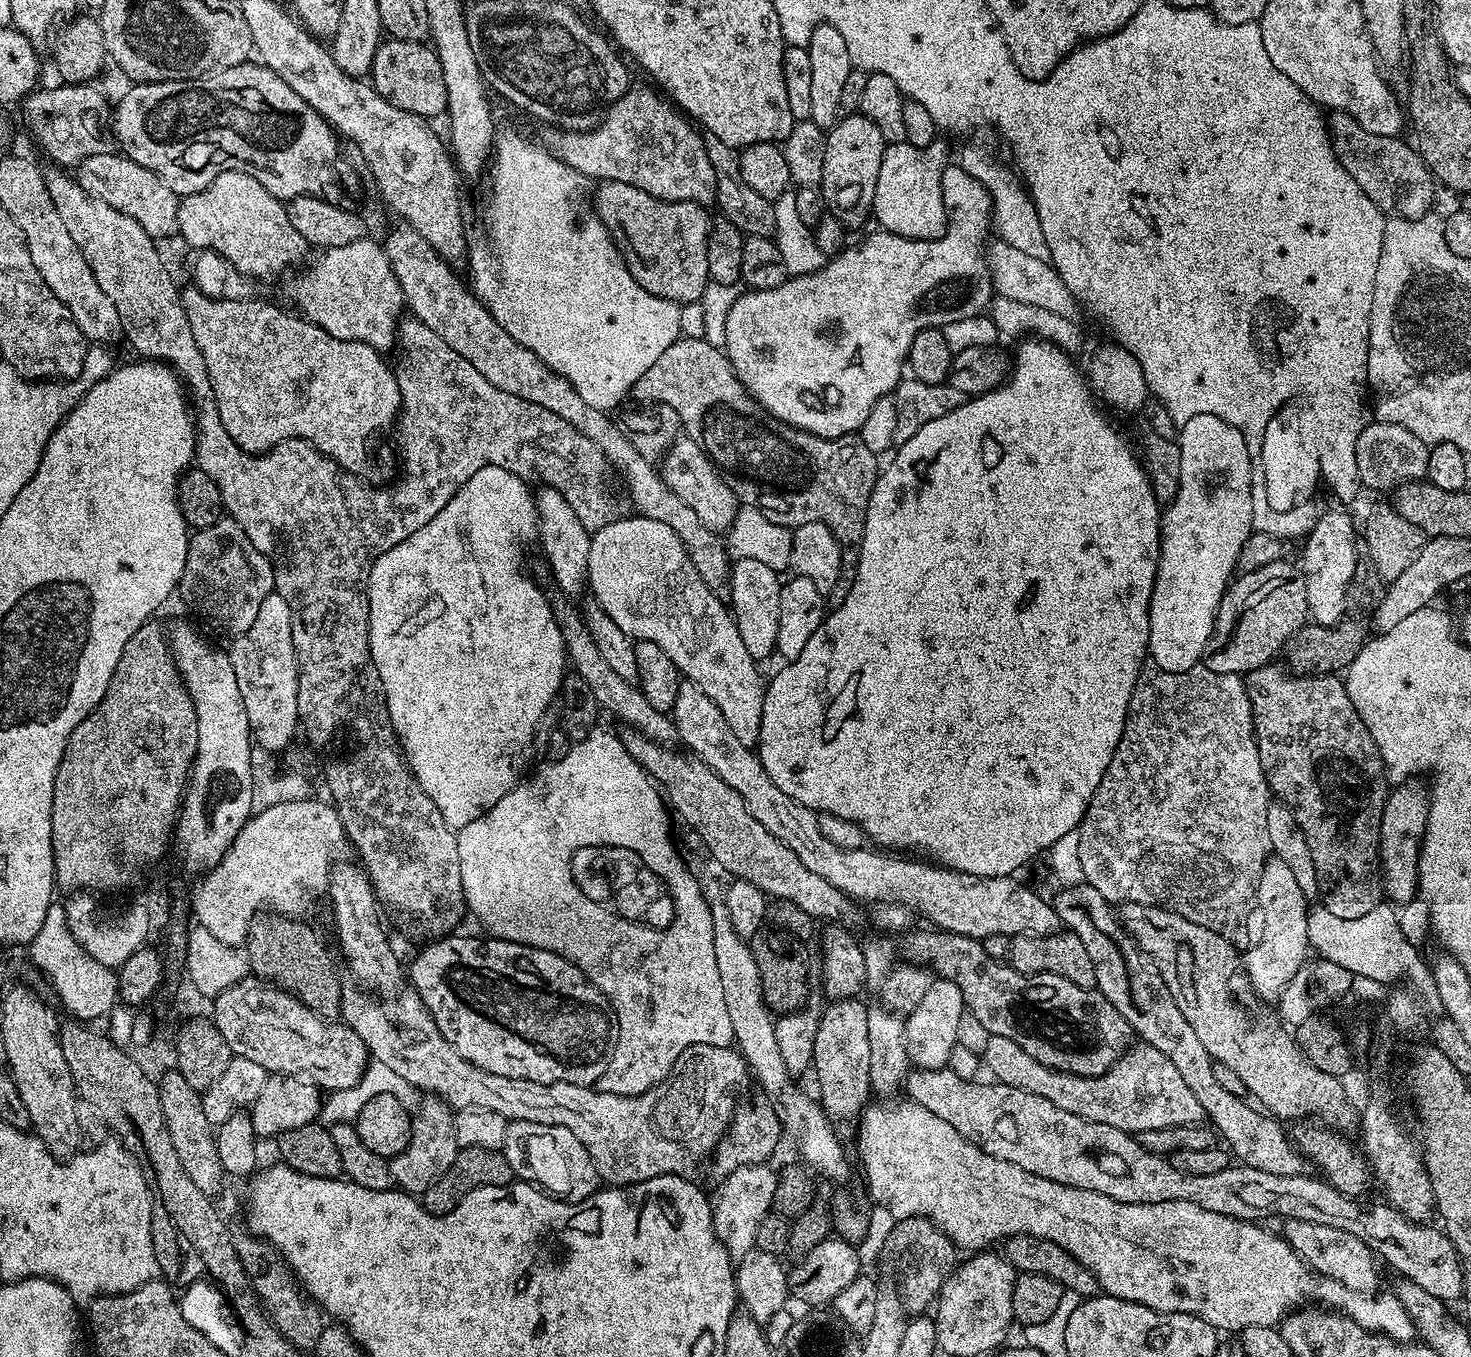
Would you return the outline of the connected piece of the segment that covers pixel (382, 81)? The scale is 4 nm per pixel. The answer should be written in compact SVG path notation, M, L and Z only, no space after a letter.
M389 39L378 46L374 54L370 83L398 110L406 110L415 116L433 118L448 107L446 82L440 60L431 45L419 40Z

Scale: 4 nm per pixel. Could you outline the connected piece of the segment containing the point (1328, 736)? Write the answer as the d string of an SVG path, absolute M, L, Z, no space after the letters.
M1276 662L1263 664L1261 668L1255 668L1254 671L1247 673L1244 681L1248 697L1252 703L1256 745L1258 746L1264 777L1271 795L1292 812L1298 828L1305 835L1311 857L1314 860L1314 870L1317 871L1318 896L1323 907L1328 908L1330 914L1335 914L1337 918L1362 918L1362 914L1370 914L1370 910L1374 910L1374 906L1378 906L1385 899L1384 883L1380 877L1380 827L1382 826L1382 810L1385 802L1388 801L1390 781L1386 775L1384 759L1380 757L1378 746L1374 742L1366 722L1354 706L1354 702L1348 697L1345 681L1339 675L1297 675L1296 672L1287 667L1281 666L1279 668L1278 665L1279 663Z

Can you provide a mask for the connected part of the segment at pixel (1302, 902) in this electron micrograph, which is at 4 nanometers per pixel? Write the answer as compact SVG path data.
M1269 858L1256 884L1252 913L1248 916L1248 945L1242 948L1242 972L1264 1000L1279 1001L1284 988L1310 956L1308 942L1309 897L1304 896L1286 862Z

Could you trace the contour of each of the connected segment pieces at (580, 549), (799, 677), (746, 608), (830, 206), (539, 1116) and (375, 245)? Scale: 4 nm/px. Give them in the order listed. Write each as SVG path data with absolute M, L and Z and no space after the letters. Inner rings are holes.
M547 486L541 487L541 489L541 492L539 493L537 491L534 496L534 520L537 525L540 523L540 548L544 551L545 558L548 559L548 566L556 578L557 586L560 587L559 595L567 598L569 601L576 602L579 601L578 598L583 592L585 595L586 589L588 588L588 563L590 562L590 542L592 541L592 537L582 526L582 522L578 522L578 514L574 514L574 510L570 510L570 502L566 502L566 498L562 498L562 494L558 494L558 490Z
M1028 338L1028 339L1025 339L1025 340L1024 340L1024 341L1023 341L1023 343L1024 343L1024 342L1025 342L1025 344L1024 344L1024 345L1022 345L1022 346L1021 346L1021 348L1020 348L1020 349L1018 349L1018 350L1017 350L1017 352L1016 352L1016 356L1015 356L1015 352L1014 352L1014 360L1015 360L1015 364L1014 364L1014 367L1013 367L1013 368L1012 368L1012 369L1011 369L1011 372L1010 372L1010 375L1009 375L1009 377L1008 377L1008 379L1007 379L1007 380L1005 380L1005 381L1004 381L1004 383L1003 383L1003 384L1001 384L1001 385L1000 385L1000 387L998 387L998 388L993 388L993 389L992 389L992 391L990 391L990 392L981 392L981 393L979 393L979 394L976 394L976 395L973 395L973 396L972 396L972 397L971 397L971 398L968 398L968 399L965 399L965 401L964 401L964 404L963 404L963 405L962 405L962 406L958 406L958 410L950 410L950 414L942 414L942 418L934 418L934 422L926 422L926 426L922 426L922 430L918 430L918 434L914 434L914 438L910 438L910 439L909 439L909 440L905 440L905 441L903 441L903 443L901 443L901 444L900 444L900 445L899 445L899 447L897 447L897 448L896 448L896 449L895 449L895 452L896 452L896 451L897 451L897 452L896 452L896 457L894 457L894 458L893 458L893 460L892 460L892 461L890 461L890 462L889 462L889 464L888 464L888 465L886 465L886 466L885 466L885 468L884 468L884 465L883 465L883 468L882 468L882 471L881 471L881 472L880 472L880 473L879 473L879 475L877 475L877 478L876 478L876 485L875 485L875 486L874 486L874 490L873 490L873 491L872 491L872 493L871 493L871 494L870 494L870 502L869 502L869 503L868 503L868 509L867 509L867 510L866 510L866 522L865 522L865 523L864 523L864 533L862 533L862 542L861 542L861 543L860 543L860 561L859 561L859 562L858 562L858 566L857 566L857 567L856 567L856 577L855 577L855 578L854 578L854 582L853 582L853 583L852 583L852 585L851 585L851 586L850 586L850 594L846 594L846 602L842 602L842 606L838 606L838 607L837 607L837 608L834 608L834 609L831 609L831 611L829 611L829 612L828 612L828 613L827 613L827 615L825 615L825 618L824 618L824 620L823 620L823 621L822 621L822 623L821 623L821 624L820 624L820 625L819 625L819 626L818 626L818 630L814 630L814 634L810 634L810 642L806 642L806 647L804 647L804 648L803 648L803 650L802 650L802 654L798 654L798 658L794 658L794 659L793 659L793 660L789 660L789 661L787 661L787 663L785 663L785 664L784 664L784 665L783 665L783 666L784 666L784 667L785 667L785 668L784 668L784 669L782 669L782 670L781 670L781 672L780 672L780 673L778 673L778 674L777 674L777 676L776 676L776 677L774 677L774 678L773 678L773 680L771 680L771 679L769 679L769 680L768 680L768 681L767 681L767 684L766 684L766 687L765 687L765 689L764 689L764 705L763 705L763 706L762 706L762 726L761 726L761 727L760 727L760 742L759 742L759 745L758 745L758 755L759 755L759 757L760 757L760 761L761 761L761 762L762 762L762 766L763 766L763 767L764 767L764 769L765 769L765 770L766 770L766 772L767 772L767 773L768 773L768 774L770 774L770 778L771 778L771 779L772 779L772 781L773 781L773 782L774 782L774 784L775 784L775 785L776 785L776 786L778 786L778 788L779 788L779 789L780 789L780 790L782 790L782 791L783 791L783 792L785 792L785 793L786 793L786 794L790 794L790 798L794 798L794 799L795 799L795 800L797 800L797 801L798 801L798 802L802 802L802 806L806 806L806 807L807 807L807 808L811 808L811 809L812 809L812 811L813 811L813 812L815 812L815 813L817 813L817 814L819 814L819 813L821 813L821 812L829 812L829 813L830 813L830 814L838 814L838 816L839 816L839 817L844 817L844 818L846 818L846 819L847 819L847 820L850 820L850 821L852 821L852 822L854 822L854 823L855 823L855 824L857 824L857 825L858 825L858 826L862 826L862 830L863 830L863 831L864 831L864 835L865 835L865 837L867 837L867 839L868 839L868 840L869 840L869 841L871 841L871 843L872 843L872 840L873 840L873 842L874 842L874 843L876 843L876 844L881 844L881 846L880 846L880 845L876 845L876 846L879 846L879 847L880 847L880 848L881 848L881 849L884 849L884 850L904 850L904 849L900 849L900 848L917 848L917 850L918 850L918 851L920 851L920 852L929 852L929 854L930 854L930 855L932 855L932 856L933 856L933 857L932 857L932 856L929 856L929 857L931 857L931 859L932 859L932 860L933 860L933 861L935 861L935 863L936 863L936 864L937 864L937 865L940 865L940 866L943 866L943 867L946 867L946 868L950 868L950 869L952 869L952 871L953 871L953 872L965 872L965 873L966 873L966 874L974 874L974 875L975 875L975 876L985 876L985 877L986 877L986 878L998 878L998 877L999 877L999 876L1012 876L1012 875L1013 875L1013 874L1016 874L1016 871L1018 871L1018 870L1019 870L1019 868L1020 868L1020 867L1022 867L1022 866L1023 866L1023 864L1028 864L1028 863L1030 863L1030 862L1031 862L1031 860L1032 860L1032 859L1034 859L1034 858L1035 858L1035 856L1040 856L1040 855L1042 855L1042 857L1043 857L1043 856L1044 856L1044 855L1045 855L1045 853L1047 853L1047 852L1048 852L1048 851L1049 851L1049 850L1050 850L1050 849L1052 849L1052 847L1053 847L1053 846L1054 846L1054 845L1055 845L1055 843L1056 843L1056 842L1058 842L1058 840L1059 840L1059 838L1060 838L1060 837L1062 837L1062 835L1064 835L1064 834L1069 834L1069 833L1070 833L1070 832L1071 832L1071 831L1074 831L1074 830L1076 830L1076 829L1079 829L1079 826L1080 826L1080 823L1081 823L1081 822L1082 822L1082 818L1083 818L1083 817L1084 817L1084 815L1085 815L1085 814L1086 814L1086 810L1087 810L1087 809L1088 809L1088 803L1089 803L1089 802L1090 802L1090 798L1091 798L1091 797L1092 797L1092 795L1093 795L1093 794L1094 794L1094 790L1098 790L1098 782L1102 782L1102 774L1106 774L1106 766L1110 766L1110 758L1114 758L1114 750L1115 750L1115 749L1116 749L1116 747L1117 747L1117 746L1118 746L1118 742L1119 742L1119 741L1120 741L1120 739L1121 739L1121 738L1122 738L1122 730L1123 730L1123 729L1124 729L1124 723L1125 723L1125 722L1126 722L1126 714L1127 714L1127 713L1128 713L1128 707L1129 707L1129 706L1130 706L1130 698L1131 698L1131 697L1132 697L1132 691L1133 691L1133 690L1134 690L1134 686L1135 686L1135 685L1136 685L1136 679L1137 679L1137 678L1138 678L1138 677L1140 677L1140 673L1141 673L1141 671L1142 671L1142 669L1143 669L1143 668L1144 668L1144 667L1145 667L1145 664L1146 664L1146 661L1144 661L1144 655L1146 655L1146 654L1147 654L1147 655L1149 655L1149 652L1150 652L1150 645L1149 645L1149 643L1148 643L1148 636L1149 636L1149 634L1151 634L1151 632L1152 632L1152 625L1153 625L1153 623L1154 623L1154 617L1153 617L1153 615L1152 615L1152 613L1151 613L1151 612L1150 612L1150 598L1151 598L1151 597L1152 597L1152 591L1153 591L1153 590L1154 590L1154 578L1155 578L1155 577L1156 577L1156 571L1157 571L1157 570L1158 570L1158 558L1159 558L1159 557L1160 557L1160 517L1161 517L1161 515L1162 515L1162 505L1161 505L1161 503L1160 503L1160 501L1159 501L1159 500L1157 500L1157 499L1156 499L1156 495L1155 495L1155 494L1154 494L1154 490L1153 490L1153 489L1152 489L1152 484L1151 484L1151 483L1150 483L1150 482L1149 482L1149 481L1148 481L1148 476L1147 476L1147 475L1146 475L1146 474L1145 474L1145 472L1144 472L1144 465L1143 465L1143 463L1142 463L1142 461L1141 461L1141 459L1140 459L1140 457L1139 457L1139 455L1137 455L1137 453L1136 453L1136 452L1135 452L1135 451L1134 451L1134 448L1133 448L1133 445L1132 445L1132 448L1131 448L1131 446L1130 446L1130 445L1128 445L1128 440L1127 440L1127 438L1126 438L1126 437L1124 437L1124 436L1123 436L1123 434L1122 434L1122 433L1120 433L1120 432L1119 432L1119 430L1118 430L1118 429L1116 429L1116 428L1115 428L1115 426L1114 426L1114 425L1112 425L1112 424L1111 424L1111 422L1110 422L1110 421L1108 421L1108 416L1107 416L1107 414L1106 414L1106 413L1104 413L1104 412L1103 412L1103 410L1102 410L1102 409L1100 409L1100 408L1099 408L1099 406L1098 406L1098 405L1096 405L1096 402L1097 402L1097 403L1098 403L1098 400L1097 400L1097 397L1096 397L1096 396L1095 396L1095 395L1094 395L1094 392L1093 392L1093 390L1092 390L1092 388L1091 388L1091 387L1090 387L1090 385L1089 385L1089 381L1088 381L1088 380L1087 380L1087 379L1086 379L1086 376L1085 376L1085 373L1084 373L1084 372L1083 372L1083 371L1081 371L1081 369L1080 369L1080 372L1079 372L1079 370L1078 370L1078 369L1076 369L1076 364L1075 364L1075 362L1074 362L1074 361L1072 361L1072 360L1075 360L1075 359L1073 359L1073 357L1072 357L1072 356L1071 356L1071 355L1069 355L1069 353L1066 353L1066 352L1063 352L1063 351L1062 351L1062 349L1060 349L1060 348L1059 348L1059 347L1058 347L1058 346L1057 346L1057 344L1053 344L1053 343L1052 343L1052 341L1050 341L1050 340L1041 340L1041 339L1039 339L1039 338Z
M745 556L739 557L732 566L730 611L738 626L738 634L742 634L742 642L746 642L746 650L750 650L753 660L757 662L763 662L768 655L776 652L782 587L780 575L777 569L766 566L766 562L757 562L755 558Z
M862 114L841 115L836 125L827 129L824 141L826 158L822 158L820 194L827 211L840 220L845 229L851 230L869 222L873 215L872 203L886 141L882 138L882 130Z
M404 994L399 997L395 1006L380 1006L377 1012L340 1012L339 1017L362 1038L373 1059L391 1067L418 1090L426 1090L425 1093L439 1097L453 1109L485 1108L497 1112L508 1122L529 1120L566 1126L566 1130L570 1130L570 1134L574 1134L574 1138L578 1138L578 1142L586 1146L601 1181L612 1186L637 1184L659 1176L682 1176L691 1173L691 1168L698 1167L703 1160L705 1163L711 1157L716 1141L724 1135L732 1120L733 1111L738 1104L736 1091L739 1090L740 1083L750 1076L748 1065L735 1047L723 1048L710 1044L695 1044L682 1050L667 1078L656 1087L637 1096L619 1096L613 1092L599 1091L586 1084L539 1084L533 1080L506 1078L502 1074L483 1072L481 1068L475 1068L466 1060L462 1064L456 1064L456 1076L444 1076L444 1072L448 1072L448 1068L444 1068L444 1064L448 1064L448 1060L444 1060L448 1052L436 1052L436 1060L428 1056L428 1048L432 1048L432 1044L440 1048L440 1033L437 1032L432 1015L424 1008L419 996ZM428 1068L432 1068L432 1072L440 1072L440 1076L428 1076Z
M365 236L347 243L346 246L323 249L317 256L319 257L288 288L298 306L297 311L305 320L318 325L334 338L362 342L379 352L387 352L392 346L394 348L398 340L399 322L406 305L401 284L394 274L383 245L378 240L374 241L370 236Z

